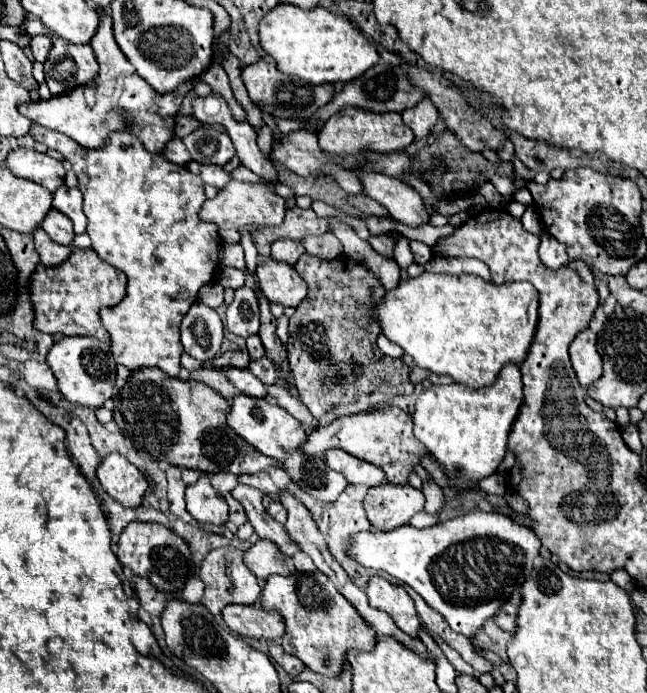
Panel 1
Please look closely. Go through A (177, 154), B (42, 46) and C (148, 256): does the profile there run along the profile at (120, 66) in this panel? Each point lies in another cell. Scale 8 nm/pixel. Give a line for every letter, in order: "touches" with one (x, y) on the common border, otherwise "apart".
A: touches (165, 144)
B: apart
C: touches (97, 148)

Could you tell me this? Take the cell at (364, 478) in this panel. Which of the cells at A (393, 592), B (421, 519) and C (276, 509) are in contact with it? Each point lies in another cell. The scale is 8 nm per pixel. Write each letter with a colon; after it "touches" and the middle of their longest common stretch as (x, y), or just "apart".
A: apart
B: apart
C: apart

